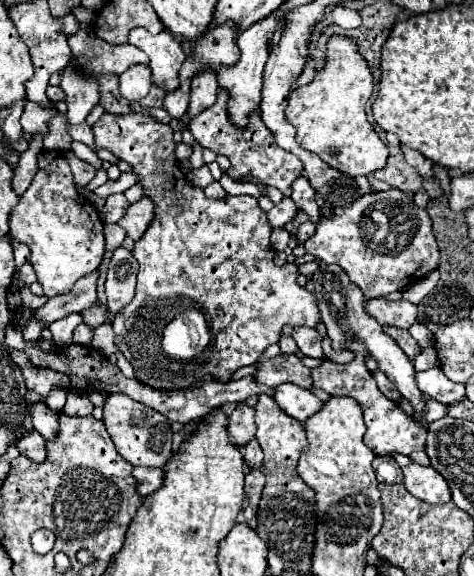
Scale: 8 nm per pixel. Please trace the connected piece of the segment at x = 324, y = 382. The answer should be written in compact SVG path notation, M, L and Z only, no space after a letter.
M356 345L354 349L356 357L354 361L346 363L346 365L338 365L338 363L324 363L316 369L312 369L312 381L314 387L324 389L328 395L348 395L352 399L356 399L362 409L364 409L364 421L366 421L366 435L364 435L364 443L376 453L376 455L390 455L390 453L404 453L410 455L412 451L424 451L424 443L426 443L426 433L428 429L420 423L414 423L414 419L404 413L398 403L390 401L376 385L376 381L372 379L372 373L366 369L364 365L364 357L366 357L366 349L362 345Z

